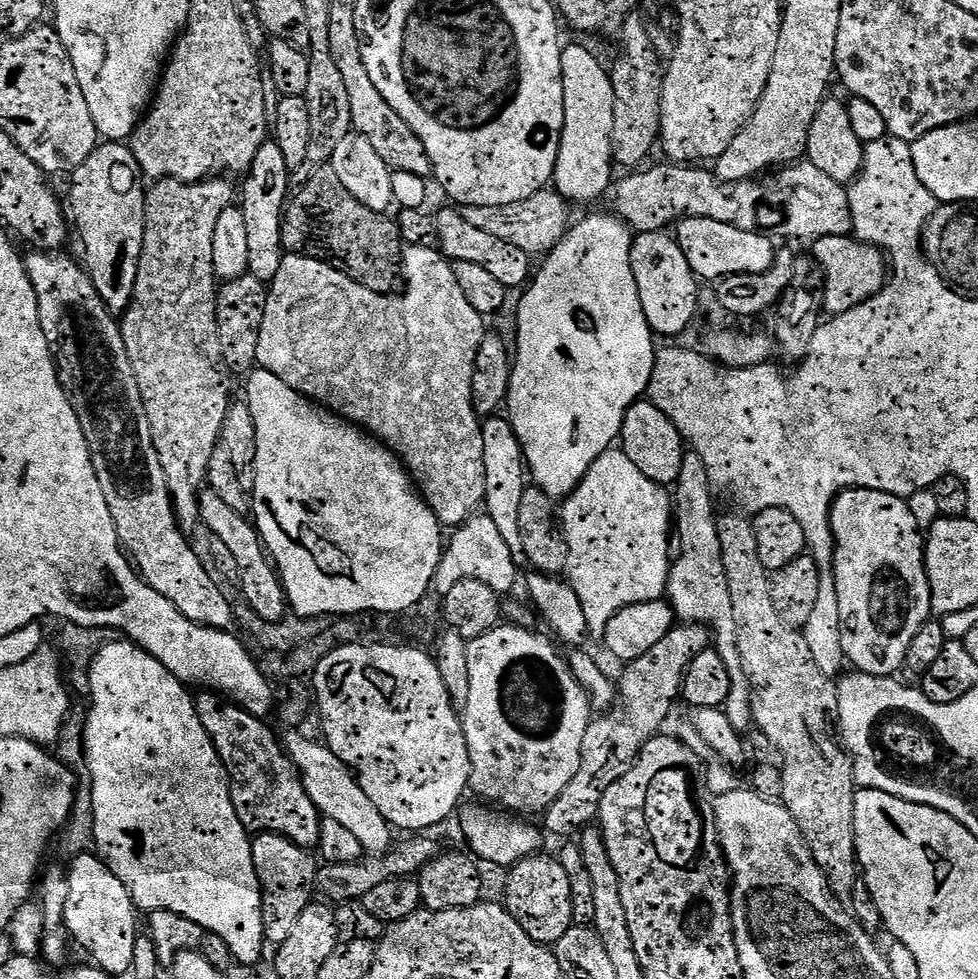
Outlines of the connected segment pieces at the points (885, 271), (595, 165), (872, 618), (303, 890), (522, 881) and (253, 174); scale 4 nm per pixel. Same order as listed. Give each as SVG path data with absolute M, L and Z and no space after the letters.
M851 235L822 237L811 245L810 252L824 271L824 310L829 317L846 314L884 289L890 275L890 261L880 249L864 244Z
M572 44L562 51L562 86L564 87L564 129L560 135L560 149L554 177L555 191L565 200L581 200L588 204L600 195L607 193L614 183L612 168L612 131L614 130L614 90L609 69L588 48Z
M851 488L840 493L832 504L830 523L832 525L834 553L836 552L836 561L832 564L832 572L836 575L836 601L834 601L834 607L841 611L842 650L844 651L845 661L849 665L852 664L851 667L855 671L865 672L871 676L895 677L897 675L896 671L901 671L904 668L906 650L910 650L910 642L914 642L914 634L918 634L918 630L922 630L924 623L933 615L930 582L928 581L926 566L924 565L924 542L926 536L922 528L920 532L920 524L916 521L916 516L912 513L912 508L908 504L911 503L903 496L882 494L878 490L862 490L861 488Z
M272 832L257 835L252 840L254 870L258 874L262 894L262 930L269 945L279 946L286 942L286 937L298 923L302 910L306 910L306 906L313 903L318 860L312 855L309 849L300 848L284 836L275 836Z
M537 854L527 856L512 865L507 873L509 884L504 892L502 903L508 912L526 930L535 944L555 946L558 938L573 928L570 898L570 874L565 865L560 865L552 856Z
M267 140L254 156L254 162L243 177L242 201L243 218L249 244L249 275L270 284L278 274L278 269L286 255L284 243L281 240L284 209L287 205L290 191L288 182L290 170L286 166L282 148L274 140Z

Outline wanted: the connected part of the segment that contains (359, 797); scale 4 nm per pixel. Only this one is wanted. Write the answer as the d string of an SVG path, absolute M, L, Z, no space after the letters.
M296 730L289 731L288 737L283 737L282 743L286 755L292 760L306 786L306 794L314 802L314 806L327 819L340 823L345 830L350 830L362 842L365 853L383 854L393 847L392 835L394 829L391 824L378 814L378 806L366 798L366 790L357 782L356 777L344 767L344 763L333 754L327 744L307 740Z

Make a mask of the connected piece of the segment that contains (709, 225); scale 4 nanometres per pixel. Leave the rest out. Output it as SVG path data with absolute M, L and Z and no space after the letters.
M710 218L681 220L675 225L674 235L692 272L701 281L719 282L730 276L765 273L776 260L778 251L775 241L767 234L738 230Z

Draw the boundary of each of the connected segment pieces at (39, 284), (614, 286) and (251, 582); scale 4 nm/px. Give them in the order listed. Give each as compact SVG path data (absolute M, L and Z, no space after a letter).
M32 250L29 253L24 256L24 265L38 298L38 318L42 322L48 348L56 357L60 385L78 414L78 422L82 422L82 434L86 434L86 446L94 462L94 474L98 474L106 506L110 506L110 518L114 518L116 533L125 553L144 581L158 590L162 598L174 602L177 610L190 618L190 622L207 628L231 629L233 618L230 603L222 596L218 581L206 574L204 565L189 544L186 532L176 525L176 509L172 506L172 495L162 470L162 462L158 462L158 450L154 450L150 422L146 418L142 394L138 390L138 378L134 378L130 354L126 354L126 342L122 342L117 317L104 307L98 290L94 290L94 282L77 261L76 265L70 257L60 256L64 254L52 250Z
M607 215L588 216L581 224L580 221L573 223L563 242L543 257L541 264L544 265L541 268L539 265L538 271L523 289L524 297L521 298L520 309L516 312L516 344L514 340L514 363L506 401L506 417L512 424L514 434L517 435L531 483L553 498L569 497L586 478L587 472L594 466L594 462L597 462L600 455L609 451L619 441L622 422L630 406L647 393L650 374L654 370L657 345L652 344L654 333L652 327L646 322L646 314L642 314L642 302L638 298L638 282L634 282L634 270L630 266L630 250L634 236L619 216Z
M211 490L201 491L199 519L209 527L214 536L222 538L222 542L232 551L234 562L240 567L238 585L243 601L266 622L277 623L290 612L288 596L284 592L284 583L276 571L256 525L245 513L233 510L218 494Z

